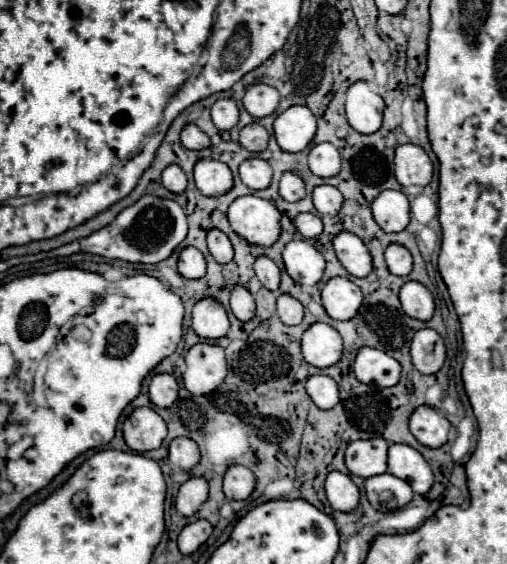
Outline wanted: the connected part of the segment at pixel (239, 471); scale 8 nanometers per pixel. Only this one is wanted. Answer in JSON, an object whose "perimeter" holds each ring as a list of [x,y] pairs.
{"perimeter":[[[233,464],[227,468],[223,478],[223,492],[231,500],[245,500],[255,488],[255,476],[249,468]]]}

